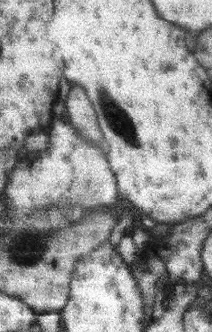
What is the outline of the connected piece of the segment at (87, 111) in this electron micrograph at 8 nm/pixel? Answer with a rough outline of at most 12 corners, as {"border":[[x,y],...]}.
{"border":[[71,85],[65,103],[79,133],[106,154],[93,102],[83,86]]}

